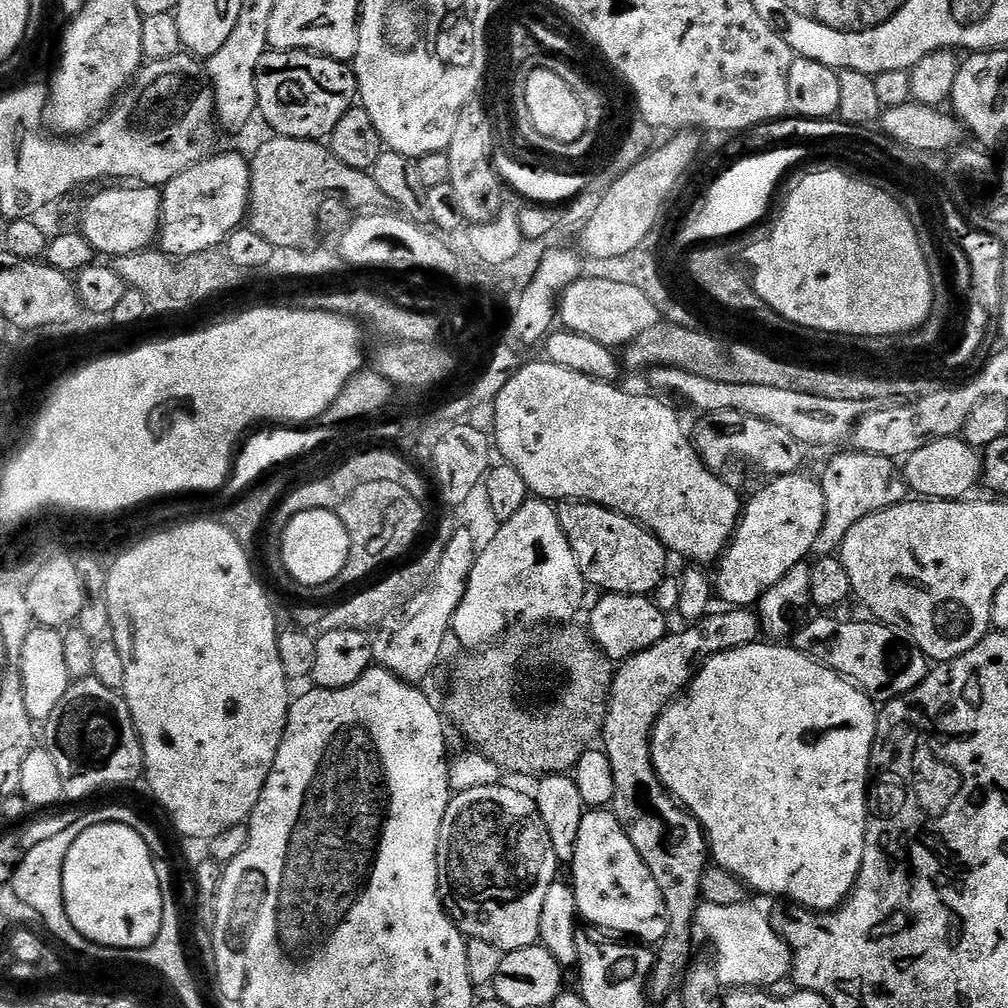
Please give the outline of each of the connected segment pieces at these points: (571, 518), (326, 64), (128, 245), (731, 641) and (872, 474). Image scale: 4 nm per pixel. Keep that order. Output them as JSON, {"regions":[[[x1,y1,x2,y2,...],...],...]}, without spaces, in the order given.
{"regions":[[[587,502,559,505,560,525,578,558,585,585,601,588,604,594,617,592,627,596,648,596,669,575,670,553,654,533,620,512]],[[269,50,256,67,256,102,259,115,273,129,277,136,302,138,303,140,323,141,331,137,334,126,342,122,342,114,346,114,357,103,358,89,356,73,351,63,335,60,314,52,278,52]],[[106,186,84,204,78,231,86,238,93,253,115,258,149,251,157,243,162,214,162,192,156,186]],[[729,607,728,612,716,612,704,616,699,623,684,626,681,632,673,631,663,636,654,646,634,654,623,661,615,669,612,678,612,693,608,695,608,709,604,715,602,729,602,751,610,758,610,766,614,774,614,798,610,805,611,812,618,818,622,830,626,830,626,838,634,842,634,850,646,862,654,882,658,882,658,890,662,890,662,898,668,915,668,929,660,943,655,945,652,973,648,976,646,992,653,1001,663,1002,673,995,674,989,681,983,694,959,692,953,692,932,694,933,695,912,702,901,700,883,704,877,704,869,709,867,710,853,708,838,700,823,687,810,676,803,652,765,652,728,664,713,664,707,675,700,687,688,702,663,714,654,722,654,726,650,738,650,742,646,750,646,761,639,760,617,751,607]],[[847,451,832,457,820,474,823,497,826,500,826,518,812,547,813,555,818,558,835,555,846,534,862,518,892,508,902,500,900,494,905,482,899,476,895,461,868,452]]]}

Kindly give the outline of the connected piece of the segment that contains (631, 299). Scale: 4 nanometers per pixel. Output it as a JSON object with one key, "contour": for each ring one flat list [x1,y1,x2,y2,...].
{"contour":[[592,276,589,278,581,278,573,282,563,293,558,297,558,320,565,329,569,332,577,332,586,338,594,338,594,342,602,342,608,348,613,350,619,349,621,346,627,346,632,341,637,340,643,332,648,332,650,329,657,327,661,323,662,317,650,298,642,290,638,290,627,279,623,280,599,280,598,277]]}

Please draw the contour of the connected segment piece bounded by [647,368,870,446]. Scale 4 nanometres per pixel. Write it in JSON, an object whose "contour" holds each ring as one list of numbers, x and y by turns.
{"contour":[[654,368,647,373,648,380,660,394,673,392,688,404,697,408,697,413,737,412,750,418,762,418,770,426,779,426,786,434,794,434,801,444,836,444,847,437,866,413,869,405,862,402,842,402,838,398,814,398,814,394,798,394,794,390,781,390,775,386,753,386,739,382,713,382,710,378,698,378,677,368]]}

